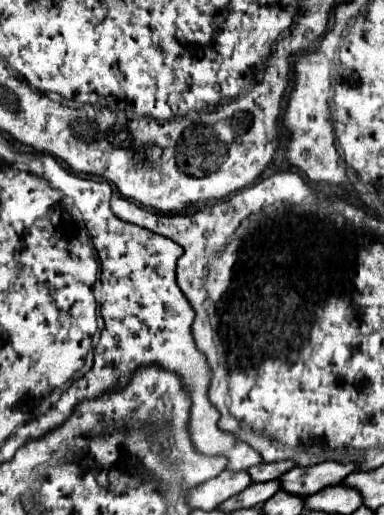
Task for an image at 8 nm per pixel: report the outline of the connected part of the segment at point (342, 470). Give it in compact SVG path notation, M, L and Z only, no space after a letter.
M320 462L314 466L296 466L296 468L288 470L280 478L280 482L282 482L282 488L290 494L310 496L326 486L342 484L344 478L356 470L358 470L358 466L352 462L348 462L348 464Z

